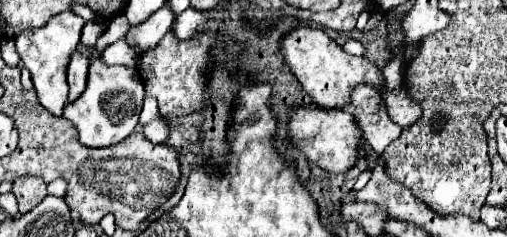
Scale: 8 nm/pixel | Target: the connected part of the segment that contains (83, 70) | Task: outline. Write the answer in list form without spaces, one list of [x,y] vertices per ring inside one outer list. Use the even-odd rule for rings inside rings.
[[[78,52],[72,54],[70,64],[68,64],[68,86],[70,86],[68,102],[74,102],[74,98],[80,98],[82,90],[86,90],[88,66],[90,66],[90,60],[86,56],[82,56]]]

